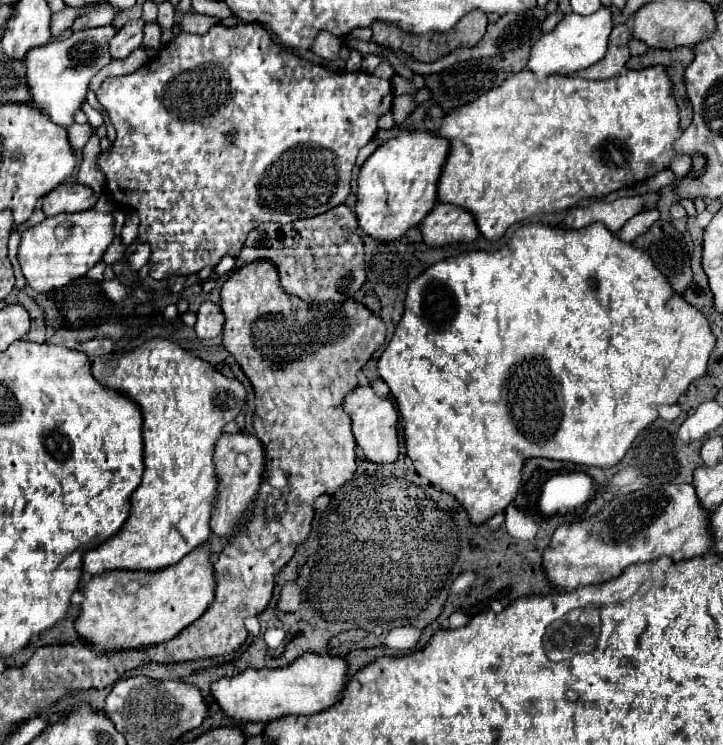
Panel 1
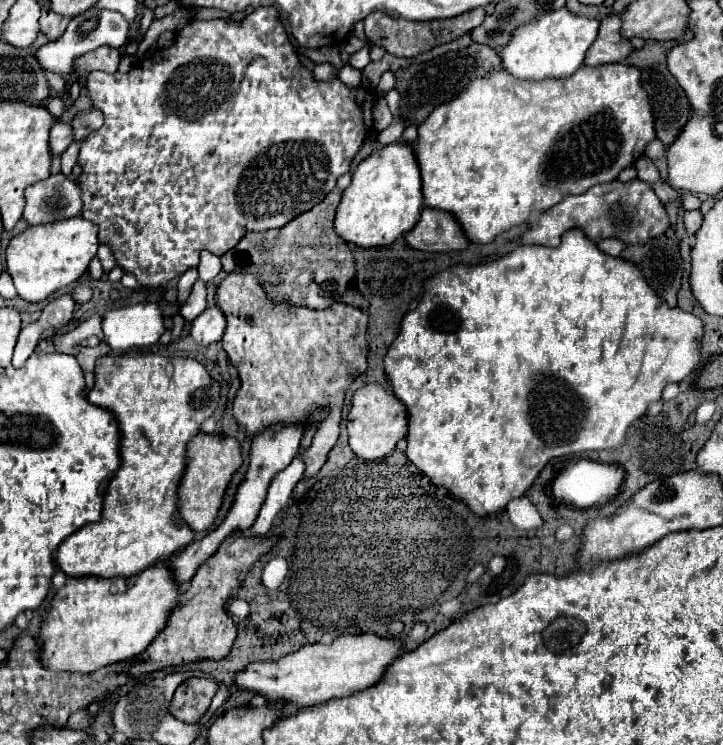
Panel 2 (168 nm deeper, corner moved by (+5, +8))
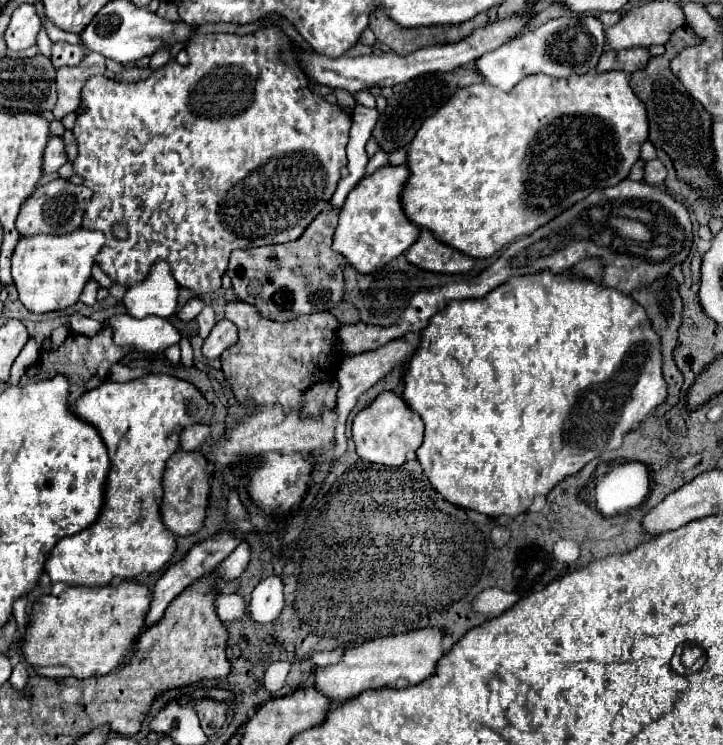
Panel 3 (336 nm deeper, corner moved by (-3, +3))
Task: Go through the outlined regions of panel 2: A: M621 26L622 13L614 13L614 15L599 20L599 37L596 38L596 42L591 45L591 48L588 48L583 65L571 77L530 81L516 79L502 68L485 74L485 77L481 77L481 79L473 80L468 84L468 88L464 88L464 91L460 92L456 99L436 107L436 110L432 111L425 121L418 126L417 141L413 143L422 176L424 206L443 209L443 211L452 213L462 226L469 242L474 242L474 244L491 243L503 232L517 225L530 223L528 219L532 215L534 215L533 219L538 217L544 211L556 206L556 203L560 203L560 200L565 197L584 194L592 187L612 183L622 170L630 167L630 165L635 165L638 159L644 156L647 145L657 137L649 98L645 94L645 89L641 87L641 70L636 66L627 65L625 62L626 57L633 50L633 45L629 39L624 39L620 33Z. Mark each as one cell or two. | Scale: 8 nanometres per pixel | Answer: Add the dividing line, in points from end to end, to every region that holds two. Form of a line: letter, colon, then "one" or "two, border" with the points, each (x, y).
A: two, border (624, 62), (619, 61), (599, 64), (597, 66), (583, 64)

